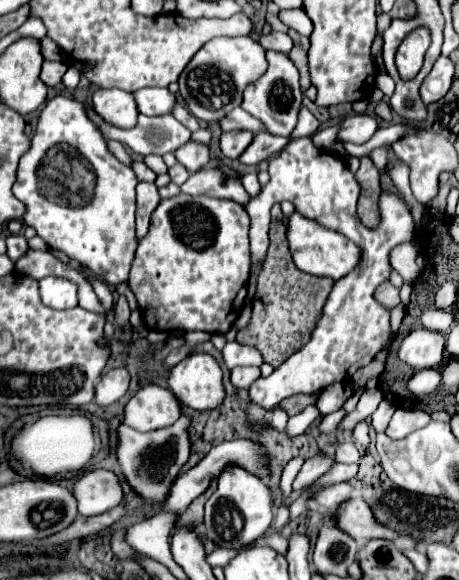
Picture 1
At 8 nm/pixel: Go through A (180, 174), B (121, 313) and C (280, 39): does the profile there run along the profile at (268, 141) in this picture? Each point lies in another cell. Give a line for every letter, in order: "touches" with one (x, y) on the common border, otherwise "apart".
A: apart
B: apart
C: apart

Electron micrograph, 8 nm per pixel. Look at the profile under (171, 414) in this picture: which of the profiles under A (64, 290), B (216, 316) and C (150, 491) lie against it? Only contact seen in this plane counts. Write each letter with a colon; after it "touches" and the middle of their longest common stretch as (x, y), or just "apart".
A: apart
B: apart
C: touches (152, 430)

